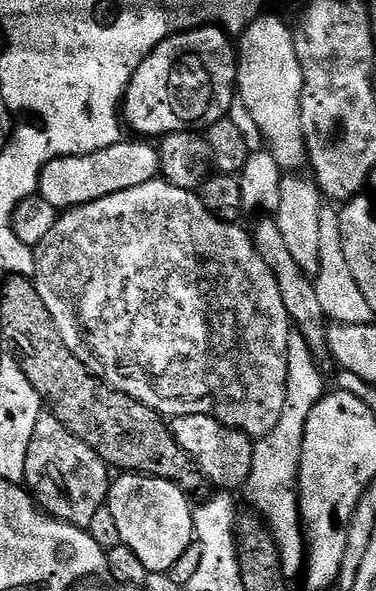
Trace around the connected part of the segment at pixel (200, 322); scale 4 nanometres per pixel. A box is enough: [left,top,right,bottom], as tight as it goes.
[33,177,293,436]

